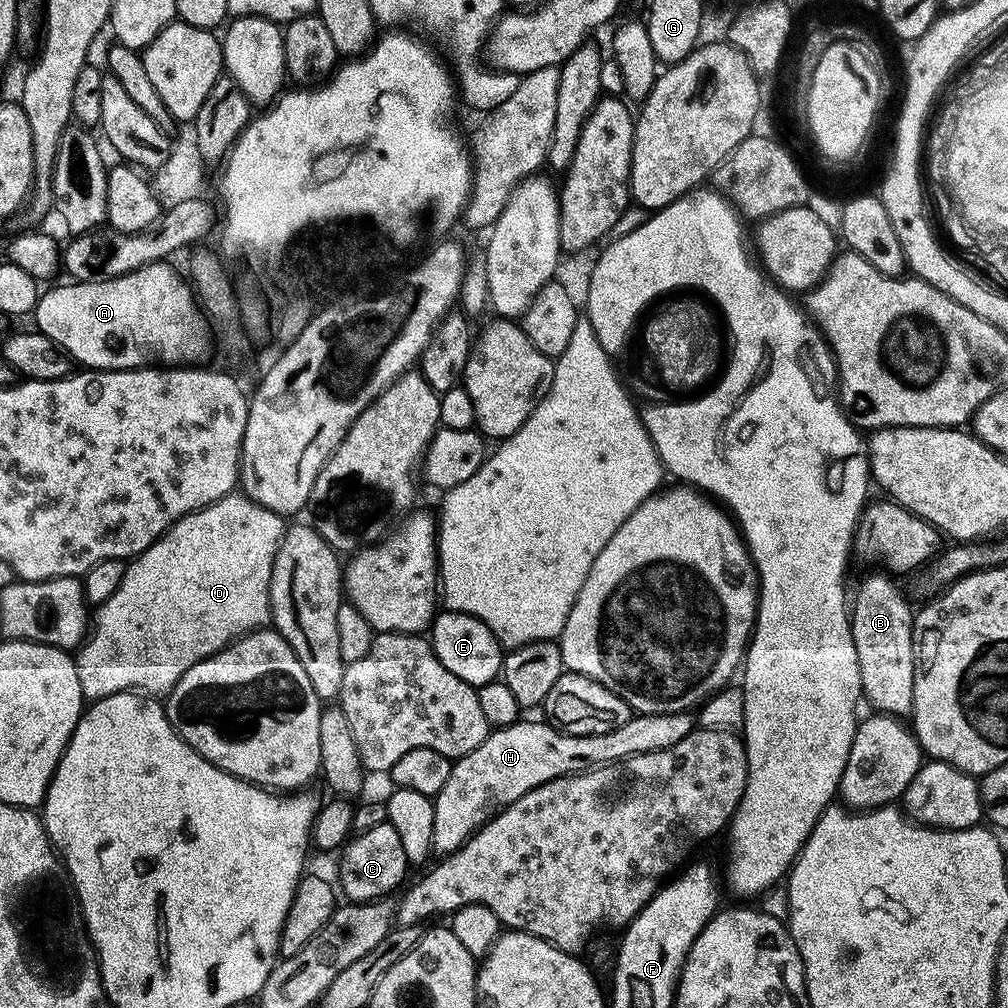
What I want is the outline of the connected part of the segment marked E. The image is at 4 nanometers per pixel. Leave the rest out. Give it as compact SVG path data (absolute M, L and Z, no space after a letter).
M443 611L433 621L430 643L442 666L474 689L495 683L504 671L505 649L488 626L472 615Z

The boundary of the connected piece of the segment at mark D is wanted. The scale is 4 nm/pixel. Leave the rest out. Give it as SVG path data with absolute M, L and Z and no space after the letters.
M243 494L230 495L225 500L219 500L216 504L211 504L208 508L188 516L185 520L178 521L158 543L150 546L150 550L146 550L128 564L128 572L122 578L122 586L118 586L118 594L114 594L114 598L110 598L110 602L99 605L97 612L100 613L96 616L96 629L93 630L92 637L85 642L84 649L75 657L85 701L105 700L111 696L117 696L120 692L134 692L147 694L152 698L166 698L176 689L178 682L182 682L185 674L194 670L194 666L198 666L203 660L209 660L211 656L217 656L222 649L230 647L240 637L263 629L272 619L270 578L280 544L284 541L285 531L285 517L258 506Z

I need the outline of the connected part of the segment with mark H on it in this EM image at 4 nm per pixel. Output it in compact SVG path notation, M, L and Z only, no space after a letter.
M689 713L639 715L633 717L622 729L598 736L570 736L560 732L551 723L527 720L495 729L480 748L453 763L449 781L434 797L435 855L440 858L455 856L476 835L479 828L488 822L489 813L520 801L542 785L562 777L580 775L605 764L619 763L642 753L673 748L695 731L696 724L692 718Z

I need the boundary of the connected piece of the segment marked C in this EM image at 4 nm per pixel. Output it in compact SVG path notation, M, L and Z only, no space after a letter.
M384 823L359 833L343 849L343 856L338 888L345 901L353 904L374 904L388 898L391 892L399 893L405 887L404 879L408 876L410 865L406 858L406 849L402 846L402 838L398 838L398 830L394 830L392 824Z

